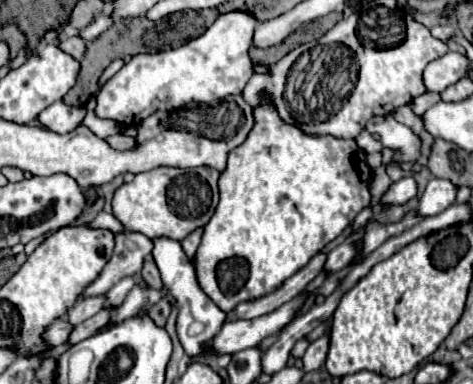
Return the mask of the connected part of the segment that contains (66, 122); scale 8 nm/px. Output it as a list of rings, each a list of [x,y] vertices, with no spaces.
[[[57,101],[39,113],[39,121],[55,133],[69,133],[83,123],[85,113],[87,111],[83,107],[71,107],[63,101]]]

